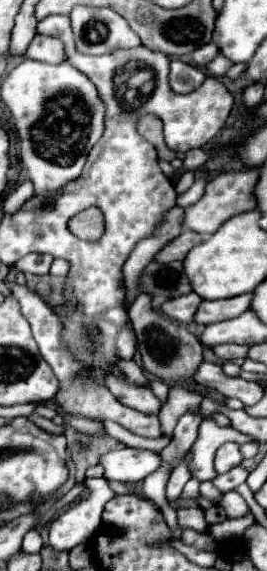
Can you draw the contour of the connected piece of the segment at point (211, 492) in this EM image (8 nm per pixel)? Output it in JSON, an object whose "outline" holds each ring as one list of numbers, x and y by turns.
{"outline":[[201,483,199,489,203,496,211,500,215,505,220,505,222,494,213,486,212,483]]}

